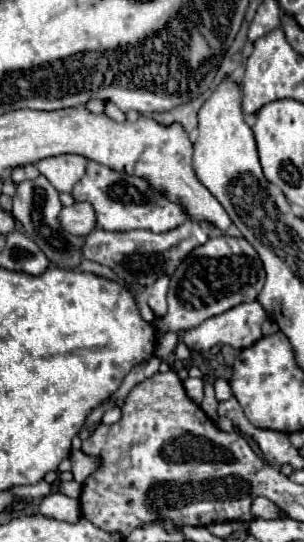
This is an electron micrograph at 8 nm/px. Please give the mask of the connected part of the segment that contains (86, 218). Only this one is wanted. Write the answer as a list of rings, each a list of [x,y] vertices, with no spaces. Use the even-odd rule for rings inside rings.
[[[74,203],[72,207],[64,207],[60,221],[66,231],[74,235],[90,235],[96,229],[96,213],[90,203]]]

